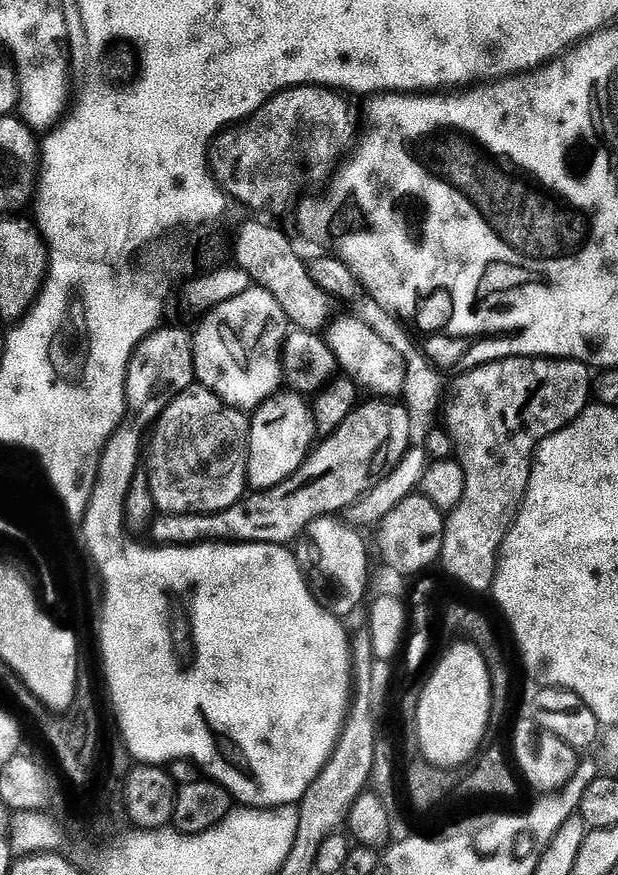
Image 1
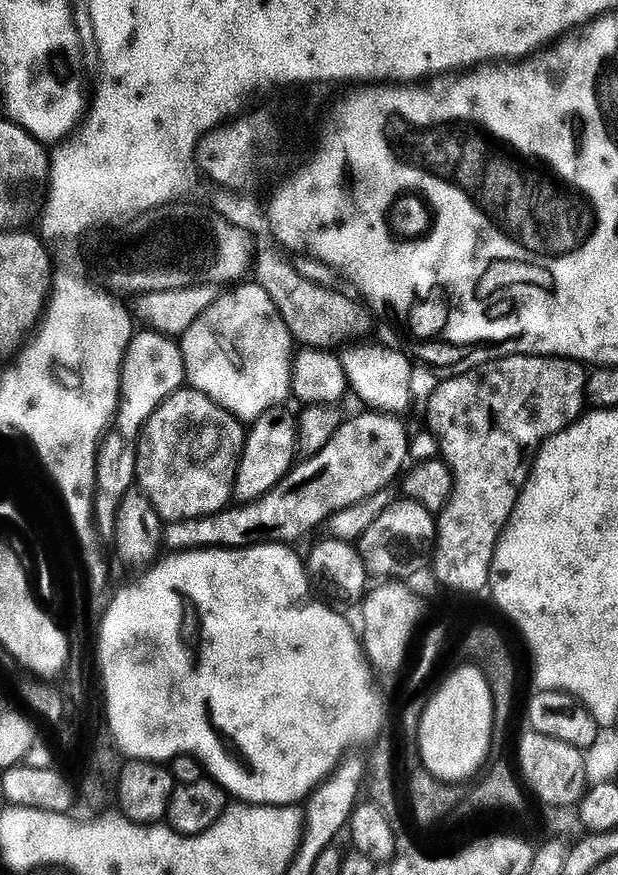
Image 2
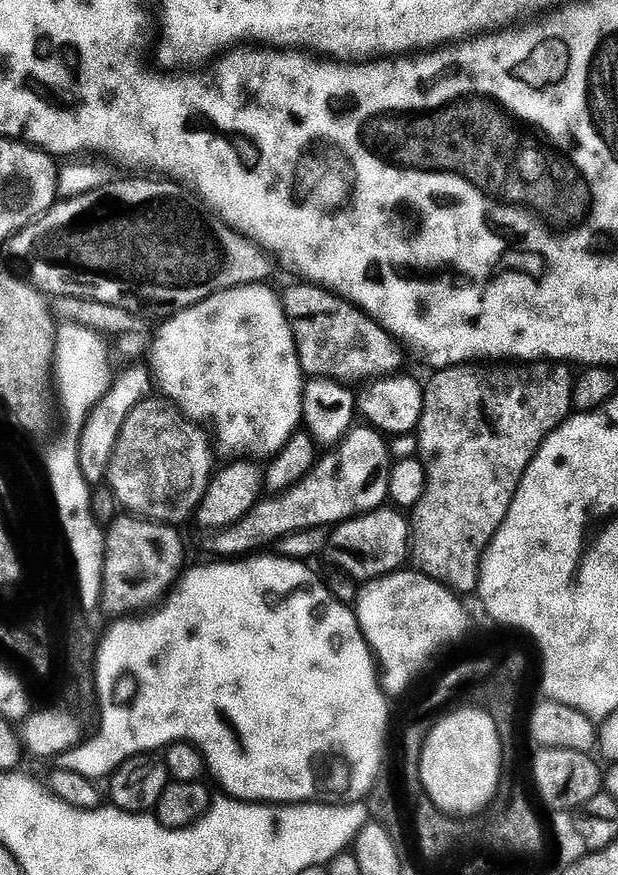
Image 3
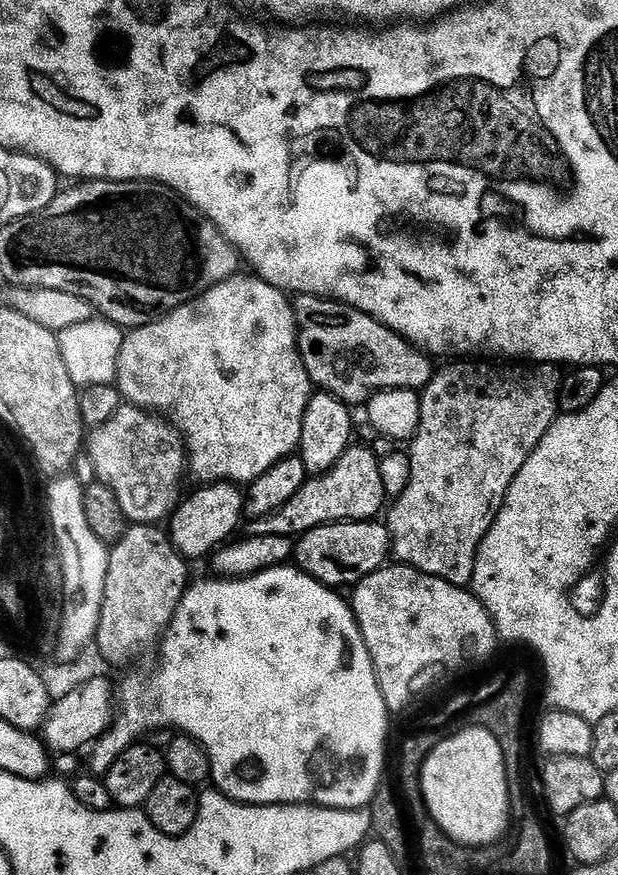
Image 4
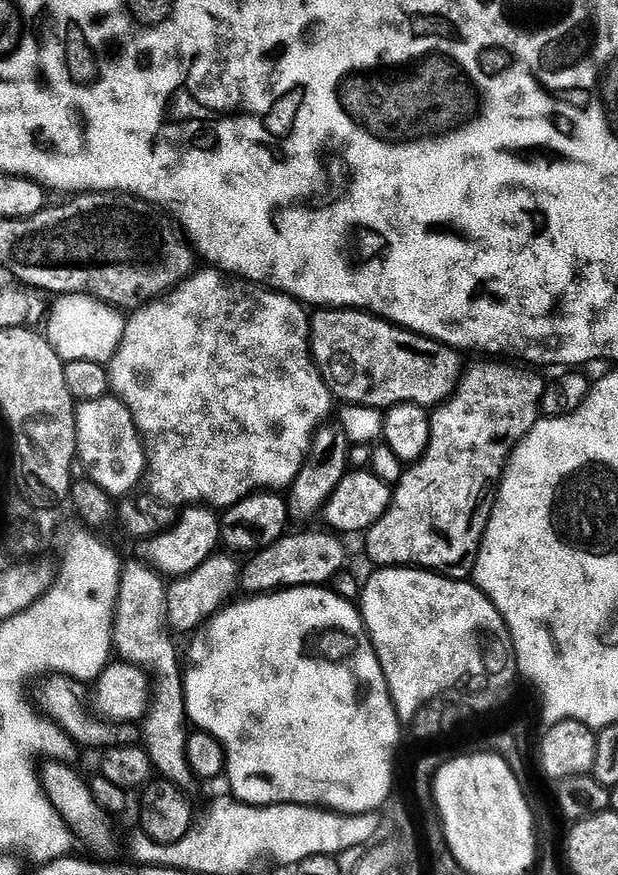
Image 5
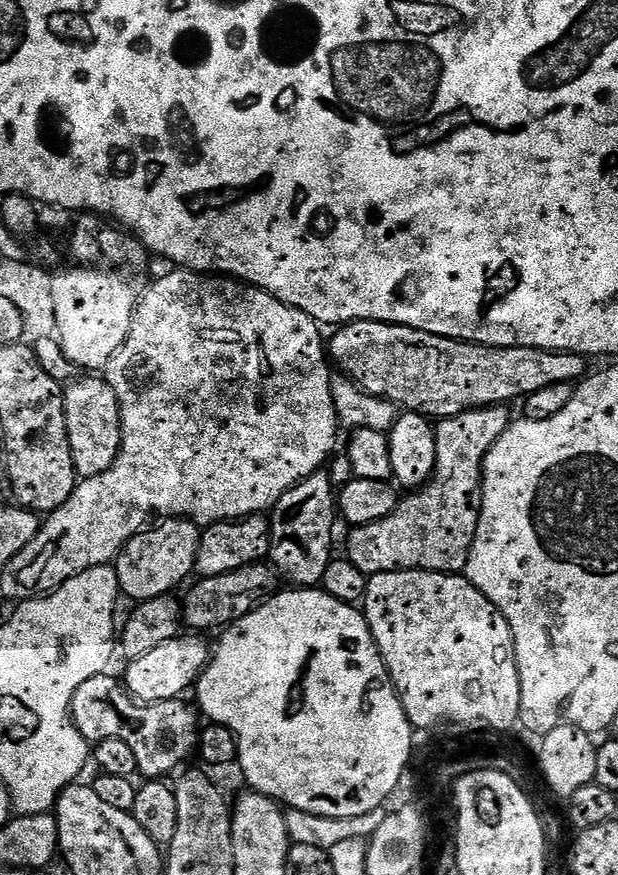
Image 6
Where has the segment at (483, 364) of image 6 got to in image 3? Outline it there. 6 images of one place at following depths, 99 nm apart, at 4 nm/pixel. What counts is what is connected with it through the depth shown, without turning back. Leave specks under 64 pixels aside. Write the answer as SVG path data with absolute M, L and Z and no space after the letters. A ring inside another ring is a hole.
M311 282L292 284L282 292L280 301L286 318L292 324L300 367L308 374L327 374L341 382L379 378L397 371L404 356L397 337L377 320L326 288Z

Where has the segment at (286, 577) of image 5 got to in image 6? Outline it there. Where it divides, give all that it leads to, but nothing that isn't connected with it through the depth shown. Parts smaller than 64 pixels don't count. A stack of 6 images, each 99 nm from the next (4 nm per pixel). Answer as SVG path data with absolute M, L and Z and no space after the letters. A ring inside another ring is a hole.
M257 562L255 564L247 564L242 566L236 572L227 572L221 576L209 576L207 578L197 579L197 584L189 590L188 594L183 595L183 623L185 625L191 624L191 629L200 630L196 628L216 628L227 626L239 620L246 612L252 611L261 602L269 599L281 587L282 580L275 568L268 562Z

